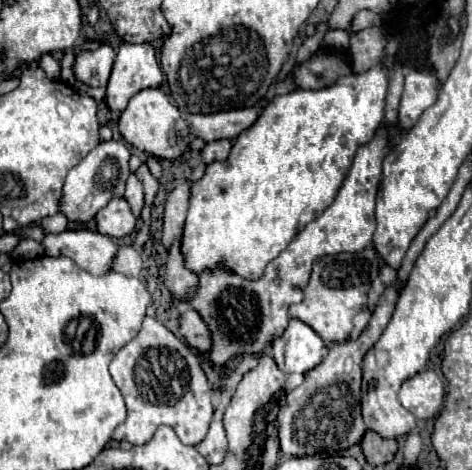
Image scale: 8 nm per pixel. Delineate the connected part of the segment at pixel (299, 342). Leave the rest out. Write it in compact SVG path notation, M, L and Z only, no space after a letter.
M291 319L285 333L273 341L273 359L285 373L307 373L321 363L323 339L303 321Z

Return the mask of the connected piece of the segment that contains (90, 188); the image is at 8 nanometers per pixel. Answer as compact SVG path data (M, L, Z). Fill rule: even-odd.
M107 141L99 143L85 159L81 159L79 165L75 165L67 177L65 185L61 189L61 205L59 211L69 221L81 221L87 223L97 215L99 209L103 209L113 197L123 197L125 183L129 177L129 149L123 141Z

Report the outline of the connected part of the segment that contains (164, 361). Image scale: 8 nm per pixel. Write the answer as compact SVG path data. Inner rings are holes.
M145 317L139 335L115 353L109 371L127 403L127 419L115 429L113 439L145 445L159 425L169 425L185 445L203 441L213 417L211 385L197 355L155 317Z

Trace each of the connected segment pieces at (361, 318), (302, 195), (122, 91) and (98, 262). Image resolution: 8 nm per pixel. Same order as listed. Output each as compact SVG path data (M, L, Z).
M363 309L363 311L359 311L359 315L355 317L355 327L353 327L353 331L351 331L351 337L349 339L357 339L361 333L363 333L363 329L367 327L367 323L369 323L369 319L371 319L371 313L367 311L367 309Z
M381 63L365 73L339 77L339 81L323 89L295 89L287 95L277 95L261 111L257 121L235 139L227 161L207 165L203 179L193 183L181 243L187 267L201 273L221 261L245 279L259 279L267 263L273 261L307 223L317 219L333 203L347 175L345 165L349 171L355 151L361 145L367 145L383 123L387 85L387 69Z
M123 43L107 83L107 107L109 111L123 111L135 93L147 87L159 87L161 83L163 73L155 49L149 43Z
M88 229L65 230L57 235L45 235L43 247L51 257L69 257L91 275L111 271L111 263L119 245L109 237Z

